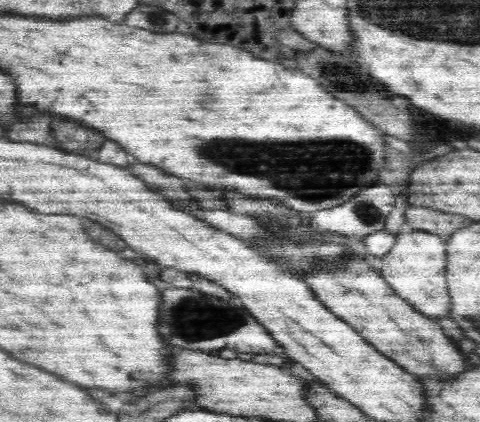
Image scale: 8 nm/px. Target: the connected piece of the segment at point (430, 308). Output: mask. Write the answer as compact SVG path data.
M403 226L395 235L389 251L376 261L378 270L393 290L429 317L445 314L448 306L444 282L444 241L435 233Z

